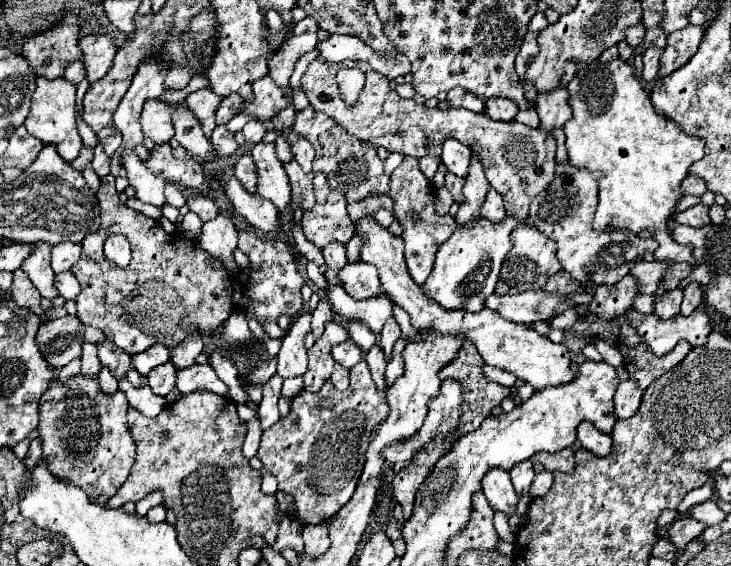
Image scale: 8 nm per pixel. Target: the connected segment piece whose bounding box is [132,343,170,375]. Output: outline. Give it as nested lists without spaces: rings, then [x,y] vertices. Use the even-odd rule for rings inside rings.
[[[158,343],[156,347],[150,347],[148,351],[132,355],[132,367],[138,369],[142,375],[148,375],[154,367],[166,363],[168,359],[170,359],[170,349]]]

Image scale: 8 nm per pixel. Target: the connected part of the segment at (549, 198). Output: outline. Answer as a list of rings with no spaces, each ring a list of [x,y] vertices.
[[[556,163],[554,183],[548,185],[540,195],[532,197],[530,219],[536,229],[558,245],[558,261],[574,279],[592,285],[614,285],[630,271],[630,265],[640,259],[640,237],[620,229],[596,231],[592,227],[596,203],[598,181],[592,177],[592,173],[572,163]]]

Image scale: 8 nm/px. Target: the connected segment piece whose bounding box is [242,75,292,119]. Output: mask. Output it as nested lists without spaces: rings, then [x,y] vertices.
[[[268,75],[256,81],[254,95],[256,99],[252,103],[244,103],[242,113],[268,119],[268,117],[274,117],[278,111],[286,109],[288,105],[292,105],[292,87],[284,91]]]

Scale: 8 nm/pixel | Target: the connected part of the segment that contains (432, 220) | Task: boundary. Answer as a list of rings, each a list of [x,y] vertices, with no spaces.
[[[404,157],[404,163],[390,177],[390,197],[394,201],[394,217],[404,227],[402,239],[406,243],[406,263],[412,279],[422,287],[432,271],[438,247],[452,235],[456,221],[452,215],[436,215],[436,197],[432,183],[422,175],[416,157]]]

